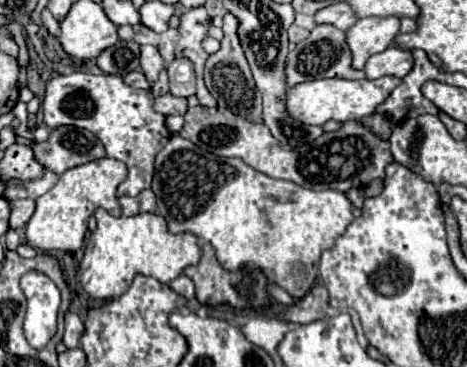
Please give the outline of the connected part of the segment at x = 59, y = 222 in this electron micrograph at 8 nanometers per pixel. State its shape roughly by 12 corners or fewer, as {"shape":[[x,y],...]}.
{"shape":[[103,157],[65,171],[37,199],[29,245],[77,251],[101,207],[121,217],[125,163]]}

